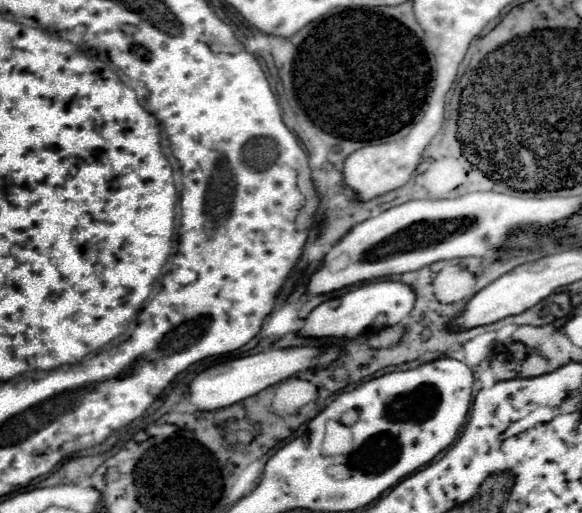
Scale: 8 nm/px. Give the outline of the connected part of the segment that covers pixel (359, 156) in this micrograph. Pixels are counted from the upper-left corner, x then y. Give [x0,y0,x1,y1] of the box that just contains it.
[344,114,442,202]

